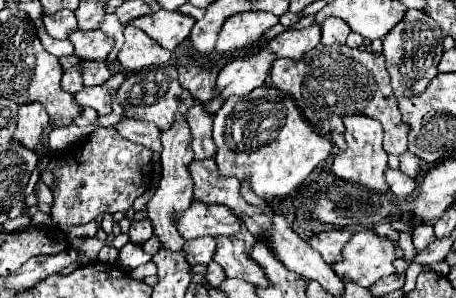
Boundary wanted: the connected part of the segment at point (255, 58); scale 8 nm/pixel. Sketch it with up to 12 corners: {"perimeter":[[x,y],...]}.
{"perimeter":[[266,48],[234,58],[216,96],[250,94],[266,82],[276,56]]}

